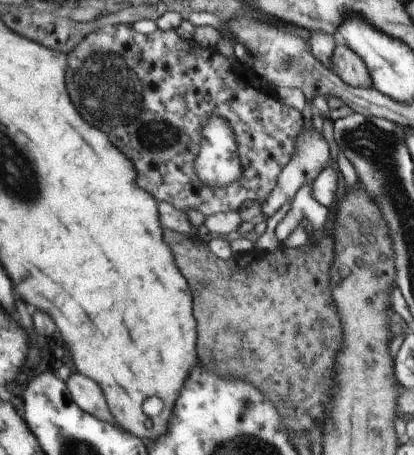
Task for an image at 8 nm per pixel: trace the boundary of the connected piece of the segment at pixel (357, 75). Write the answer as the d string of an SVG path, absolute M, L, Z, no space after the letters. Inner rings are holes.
M339 45L334 46L331 61L331 71L337 74L337 77L343 83L354 88L373 89L364 61L357 57L349 47L345 47L345 45L341 45L341 47Z

